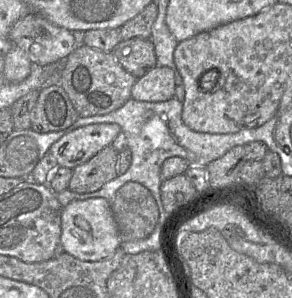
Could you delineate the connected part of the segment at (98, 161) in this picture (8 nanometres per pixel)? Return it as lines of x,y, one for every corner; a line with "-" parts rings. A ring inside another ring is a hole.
108,145
90,158
87,162
72,169
68,189
76,193
92,193
98,191
118,174
117,152

